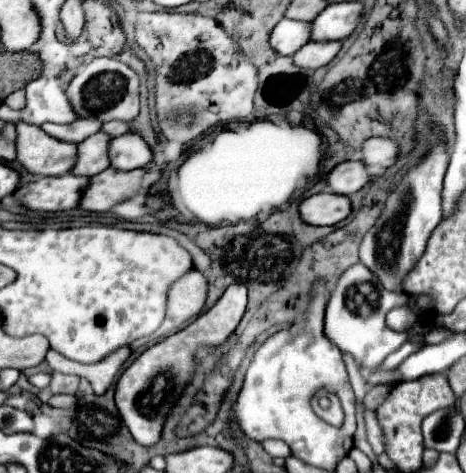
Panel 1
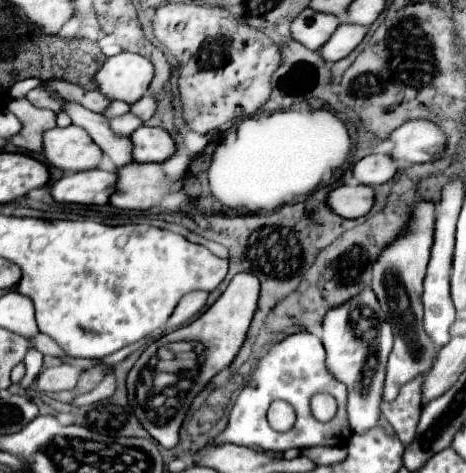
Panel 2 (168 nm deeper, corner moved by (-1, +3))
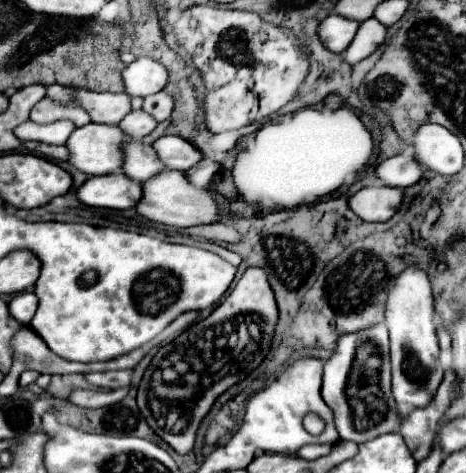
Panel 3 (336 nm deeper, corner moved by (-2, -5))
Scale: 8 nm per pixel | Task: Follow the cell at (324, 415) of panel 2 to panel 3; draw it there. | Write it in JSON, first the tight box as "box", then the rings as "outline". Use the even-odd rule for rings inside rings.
{"box":[303,414,325,434],"outline":[[[307,414],[305,420],[303,420],[303,426],[309,434],[321,434],[323,428],[325,428],[323,420],[319,420],[319,416],[315,416],[315,414]]]}

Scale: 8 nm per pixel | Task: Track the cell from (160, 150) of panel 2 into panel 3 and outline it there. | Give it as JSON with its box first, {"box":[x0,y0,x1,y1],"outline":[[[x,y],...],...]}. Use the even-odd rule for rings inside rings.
{"box":[153,136,203,172],"outline":[[[163,136],[153,144],[153,148],[167,168],[181,170],[181,172],[187,172],[203,158],[197,146],[193,146],[189,140],[179,136]]]}

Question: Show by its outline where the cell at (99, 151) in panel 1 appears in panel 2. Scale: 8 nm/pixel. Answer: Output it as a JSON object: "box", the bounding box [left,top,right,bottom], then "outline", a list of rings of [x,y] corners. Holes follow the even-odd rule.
{"box":[110,114,142,136],"outline":[[[124,114],[110,120],[110,128],[112,132],[116,132],[116,136],[130,136],[140,124],[142,124],[140,118],[134,114]]]}

